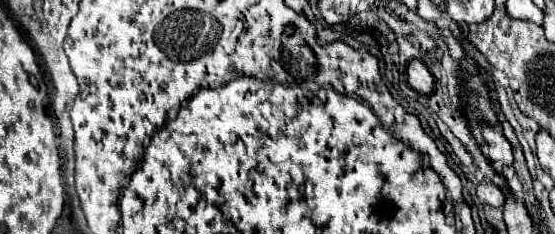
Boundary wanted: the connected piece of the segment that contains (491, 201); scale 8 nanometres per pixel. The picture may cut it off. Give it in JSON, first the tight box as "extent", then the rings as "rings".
{"extent":[476,179,504,207],"rings":[[[484,179],[478,187],[476,187],[478,199],[482,203],[488,203],[492,207],[502,207],[504,205],[504,193],[500,191],[498,185],[494,185],[490,179]]]}

